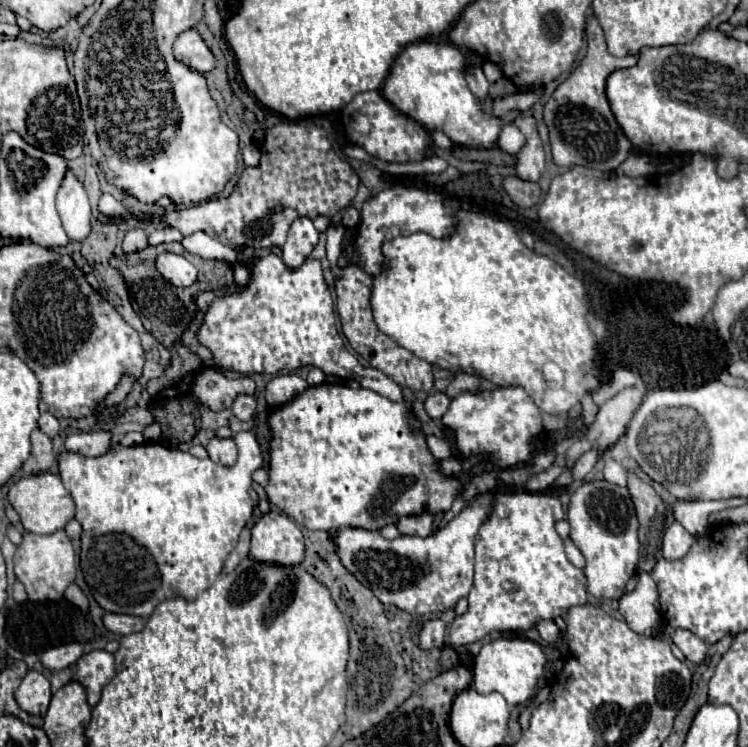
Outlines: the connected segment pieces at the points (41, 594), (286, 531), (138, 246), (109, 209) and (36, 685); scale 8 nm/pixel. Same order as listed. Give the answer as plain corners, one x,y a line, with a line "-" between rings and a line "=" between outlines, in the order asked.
63,530
49,536
25,534
13,556
13,570
17,580
25,586
29,600
61,600
65,588
75,580
75,552
=
267,512
251,528
249,556
265,564
301,564
305,558
301,528
281,512
=
141,228
129,230
129,232
125,234
125,238
123,238
123,252
125,252
125,254
133,254
133,252
143,250
143,248
147,248
147,246
149,246
149,244
147,244
147,236
145,236
145,232
143,232
=
103,194
99,198
99,212
105,214
105,216
109,216
109,218
125,218
125,216
131,216
129,214
129,208
123,202
115,200
111,194
=
27,672
19,688
15,690
15,700
21,710
35,716
45,716
51,700
49,680
39,672

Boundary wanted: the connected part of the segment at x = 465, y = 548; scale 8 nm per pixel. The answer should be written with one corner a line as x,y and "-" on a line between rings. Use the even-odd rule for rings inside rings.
483,492
471,498
447,526
425,538
397,536
387,540
379,532
343,528
335,536
341,562
363,586
371,588
383,604
393,604
409,614
437,614
451,610
471,590
475,536
493,512
493,504
495,494

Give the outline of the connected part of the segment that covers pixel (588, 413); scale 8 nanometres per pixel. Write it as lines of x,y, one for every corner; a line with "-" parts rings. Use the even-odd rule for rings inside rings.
585,394
581,398
581,404
583,404
583,422
585,422
585,426
589,426
597,414
597,408
595,408
595,402
591,400
591,394

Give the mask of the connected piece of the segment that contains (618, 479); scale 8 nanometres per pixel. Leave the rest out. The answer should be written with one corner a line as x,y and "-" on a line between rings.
613,458
605,460
603,476
605,476
607,482
613,482
617,486
627,486
627,470
617,460
613,460

